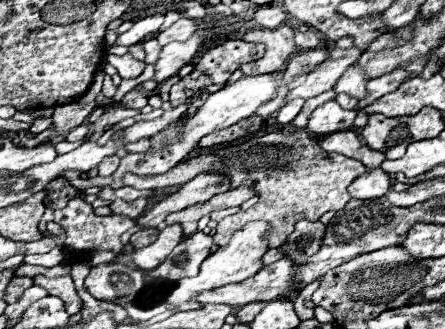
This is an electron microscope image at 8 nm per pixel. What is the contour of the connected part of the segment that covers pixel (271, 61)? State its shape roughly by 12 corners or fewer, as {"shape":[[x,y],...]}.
{"shape":[[254,28],[242,40],[262,42],[266,52],[242,74],[276,72],[296,52],[294,30]]}

